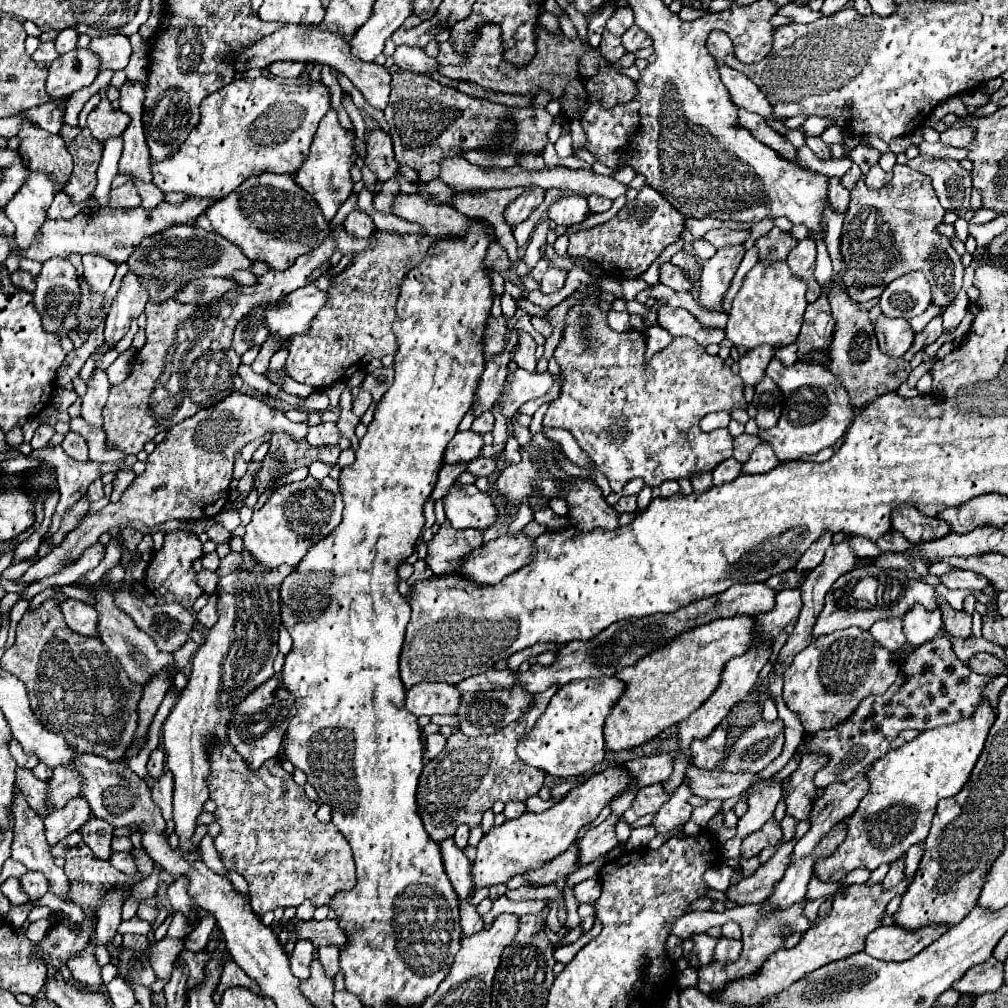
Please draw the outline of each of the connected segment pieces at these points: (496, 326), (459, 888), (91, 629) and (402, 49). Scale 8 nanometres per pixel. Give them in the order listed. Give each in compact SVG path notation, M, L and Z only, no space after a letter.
M488 318L486 330L484 330L484 352L486 356L500 354L506 344L506 318Z
M446 838L440 842L440 852L442 852L442 862L444 862L444 870L458 894L458 898L462 900L470 900L472 898L472 876L470 876L470 860L466 858L466 854L454 844L452 838Z
M66 600L60 604L66 624L82 636L98 636L98 612L80 600Z
M396 46L394 62L402 70L414 70L418 74L434 72L436 70L436 58L428 58L422 48L408 48L408 46Z

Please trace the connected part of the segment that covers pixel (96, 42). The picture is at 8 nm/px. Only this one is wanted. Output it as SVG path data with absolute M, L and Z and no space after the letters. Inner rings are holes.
M104 36L104 38L92 38L90 50L100 56L100 70L112 68L112 70L124 70L128 66L132 46L126 36Z

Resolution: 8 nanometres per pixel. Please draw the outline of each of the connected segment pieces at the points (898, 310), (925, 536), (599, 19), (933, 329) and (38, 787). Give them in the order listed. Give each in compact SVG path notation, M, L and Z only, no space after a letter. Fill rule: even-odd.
M908 272L890 282L880 296L880 308L888 318L910 320L930 304L930 284L922 272Z
M898 504L892 512L892 528L902 532L908 542L930 542L950 534L950 526L938 518L922 516L918 508L910 504Z
M610 2L608 6L604 6L604 8L590 20L590 24L588 24L588 42L590 42L592 48L598 48L600 38L602 38L602 32L604 32L604 26L606 26L606 22L610 20L610 16L614 14L616 8L618 8L616 2Z
M936 316L934 320L928 322L928 326L924 328L924 332L914 338L914 342L912 342L910 350L904 354L904 358L910 362L918 350L922 350L924 346L936 342L940 338L940 334L942 334L942 316Z
M16 768L16 788L26 796L28 806L34 808L40 816L52 812L52 808L46 804L46 782L38 780L32 770Z

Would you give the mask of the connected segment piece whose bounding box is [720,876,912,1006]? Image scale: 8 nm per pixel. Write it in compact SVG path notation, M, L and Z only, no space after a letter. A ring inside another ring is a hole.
M904 876L904 880L892 888L882 890L882 884L862 884L862 886L840 886L832 898L832 912L828 918L818 920L818 926L808 928L800 944L796 948L780 948L776 956L770 956L770 960L760 968L756 978L750 980L738 980L734 984L728 984L728 988L720 994L720 1002L738 1002L742 1006L750 1004L762 1004L766 1000L764 996L770 996L774 992L780 992L780 988L788 988L794 980L800 980L814 968L826 966L834 960L846 958L854 952L862 952L866 946L866 936L882 926L882 918L886 914L886 906L894 896L902 896L906 888L910 886L912 876Z

